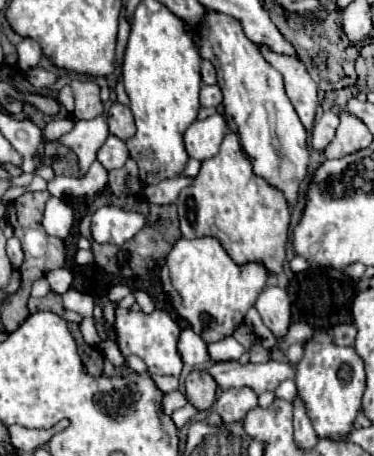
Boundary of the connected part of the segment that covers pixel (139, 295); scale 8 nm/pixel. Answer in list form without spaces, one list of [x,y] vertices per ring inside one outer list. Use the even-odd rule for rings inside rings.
[[[134,290],[132,294],[134,294],[136,302],[140,304],[140,308],[142,308],[144,312],[152,312],[152,308],[154,308],[154,302],[152,302],[152,298],[148,296],[148,292],[144,292],[144,290]]]

